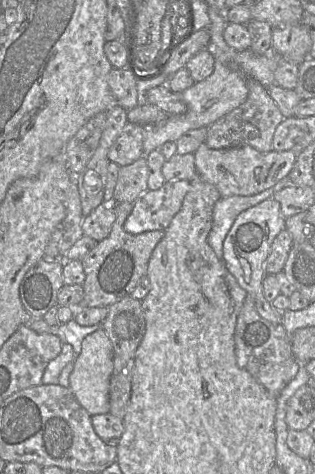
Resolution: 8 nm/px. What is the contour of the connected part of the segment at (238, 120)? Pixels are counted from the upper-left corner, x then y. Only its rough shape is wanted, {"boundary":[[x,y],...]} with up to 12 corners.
{"boundary":[[248,80],[244,103],[208,126],[211,149],[273,149],[284,116]]}

